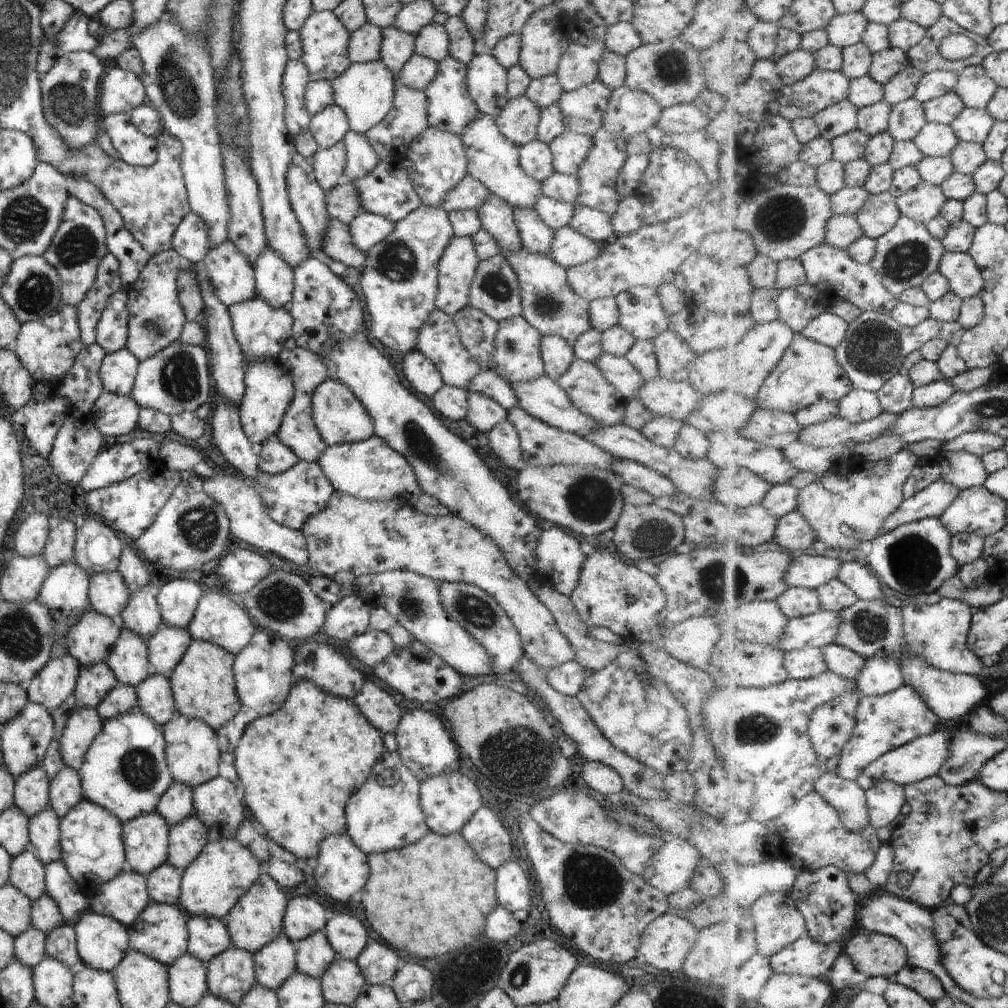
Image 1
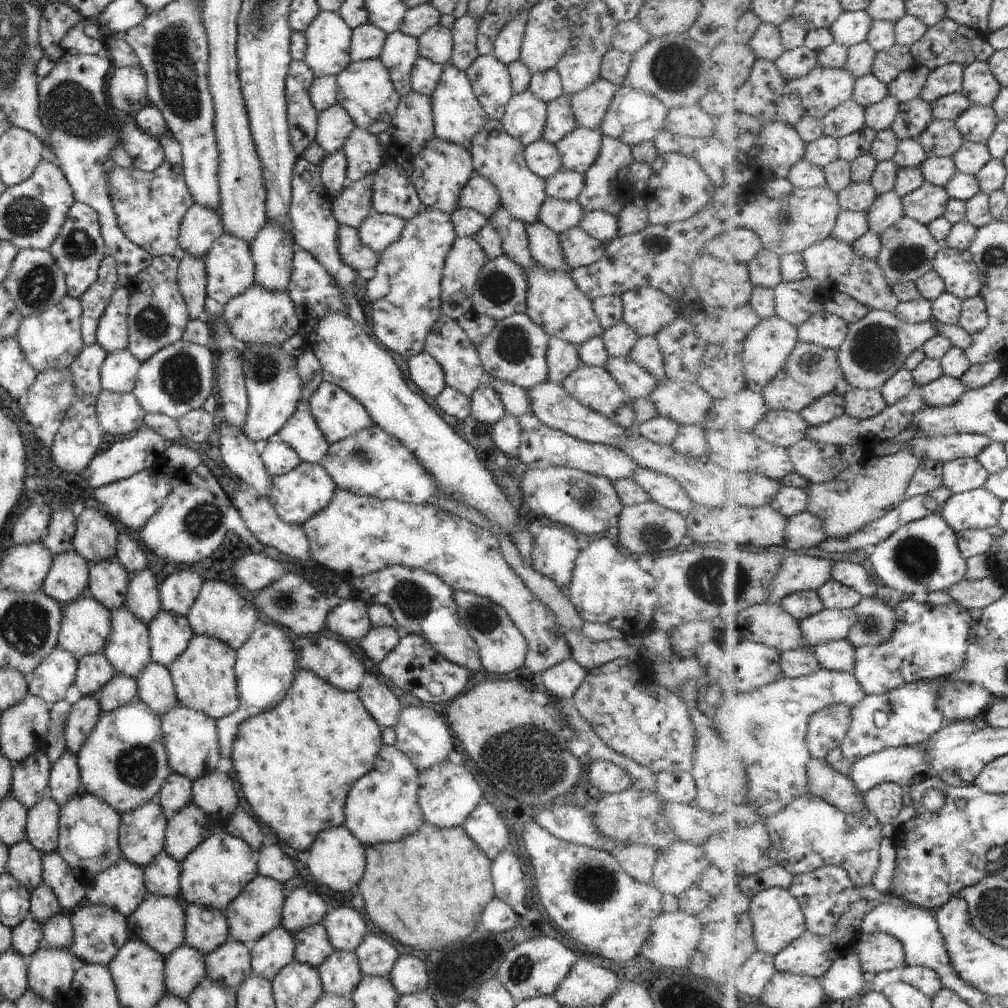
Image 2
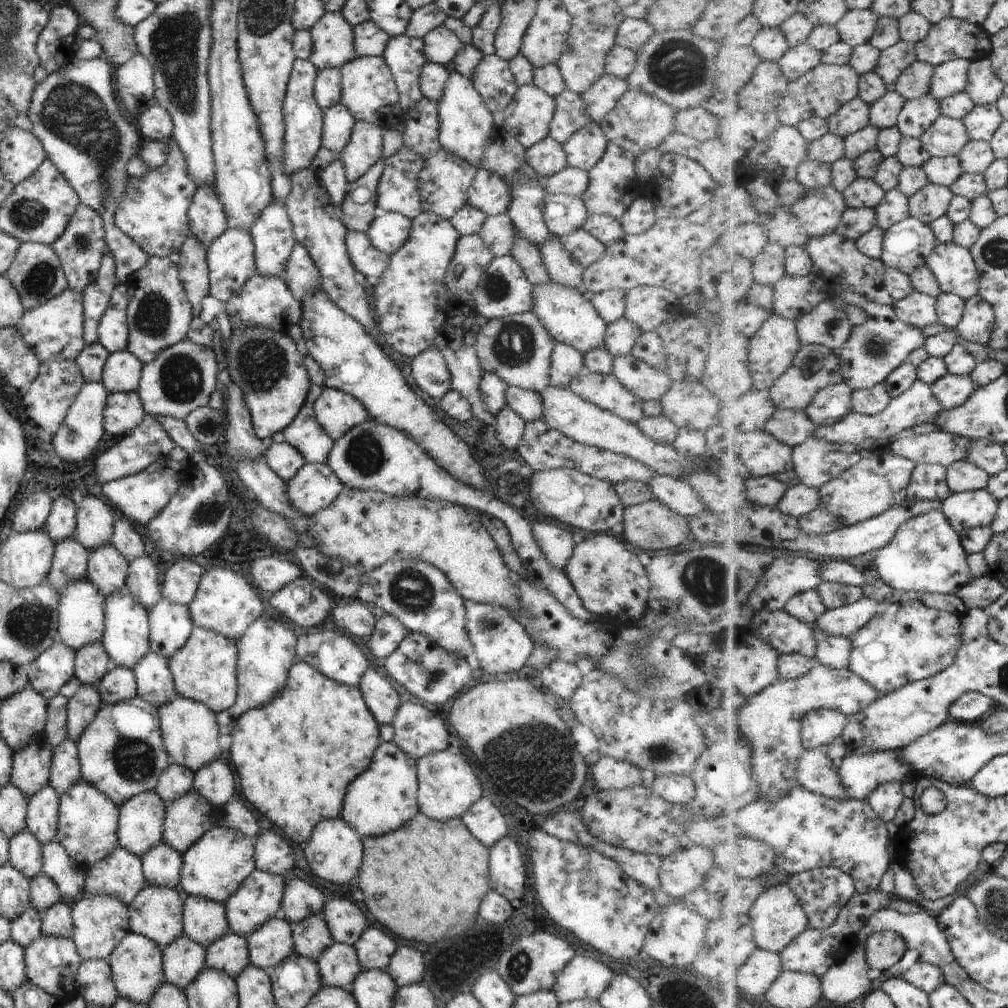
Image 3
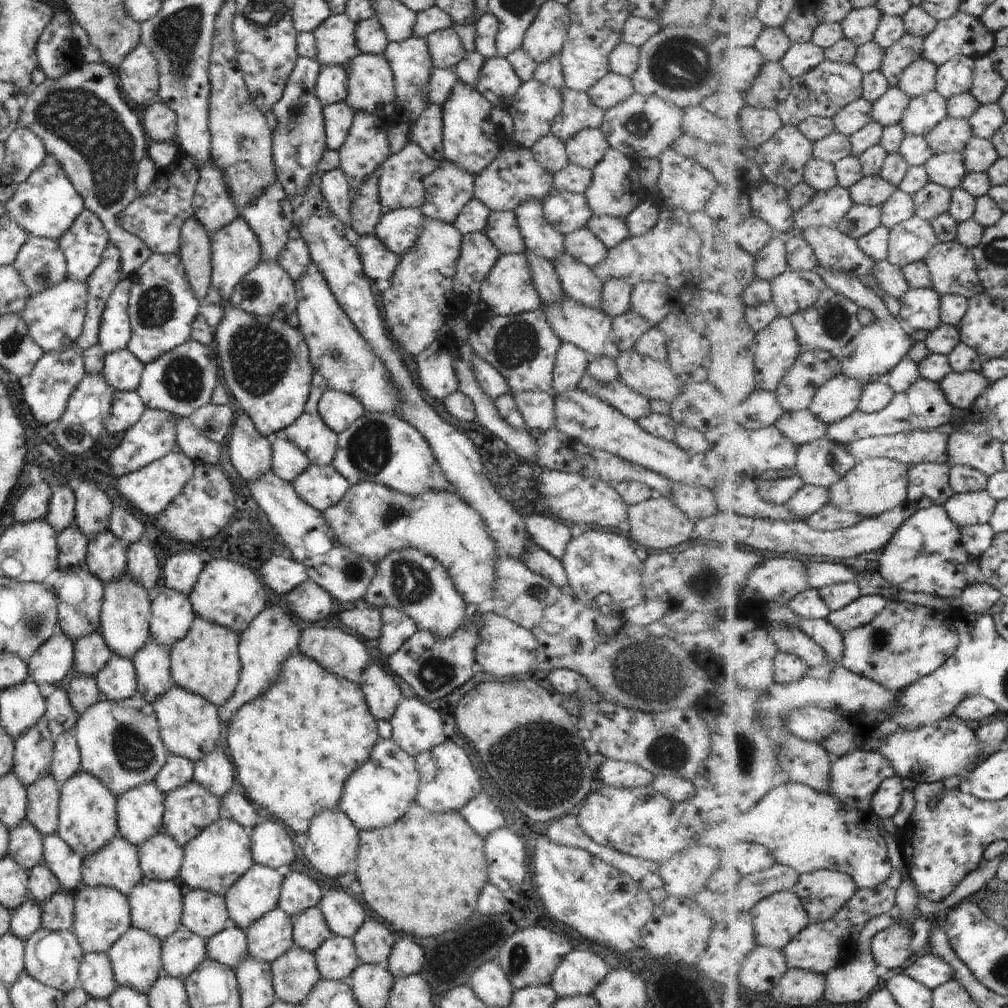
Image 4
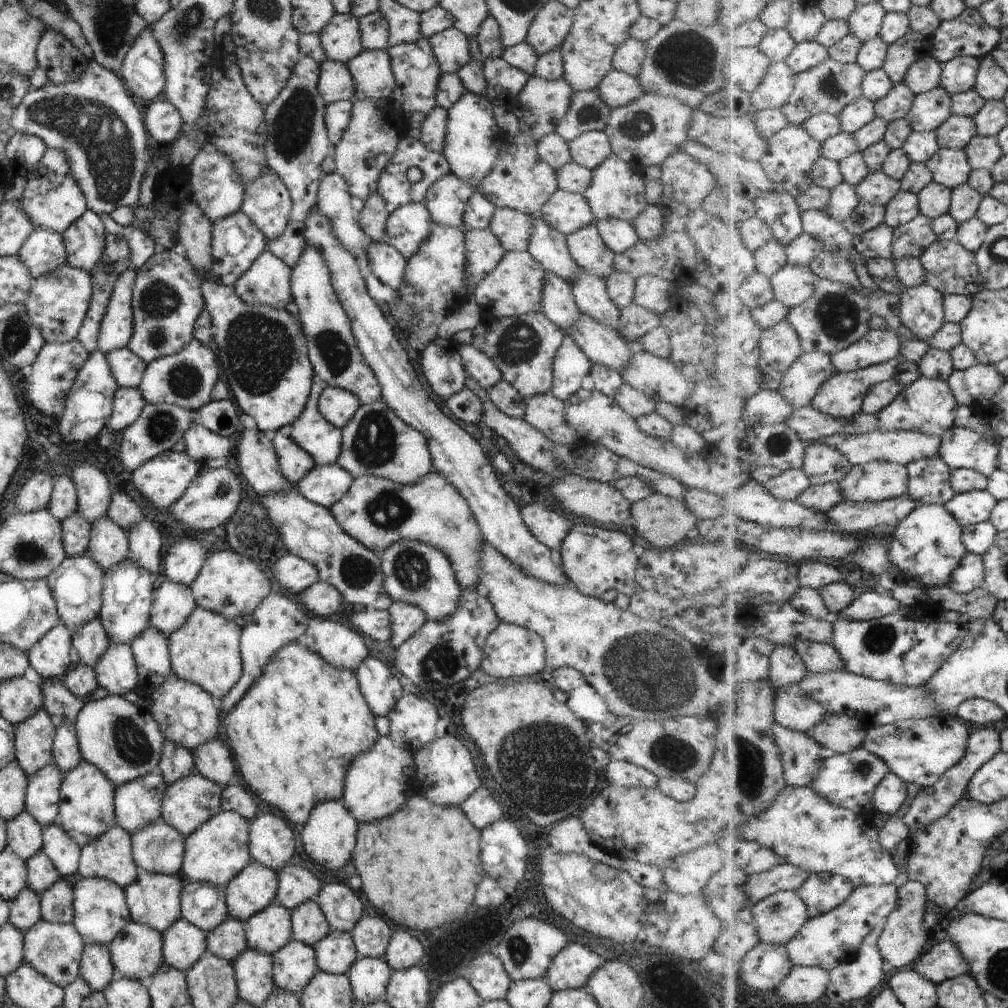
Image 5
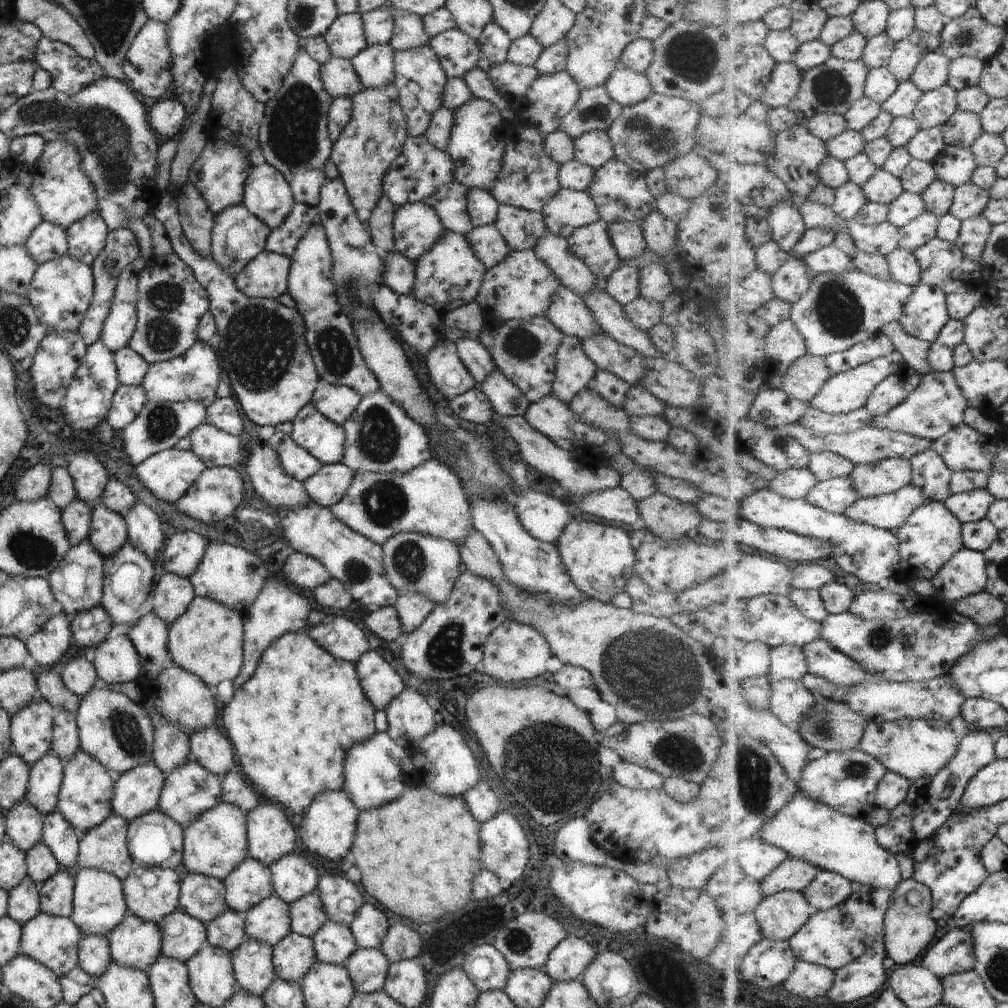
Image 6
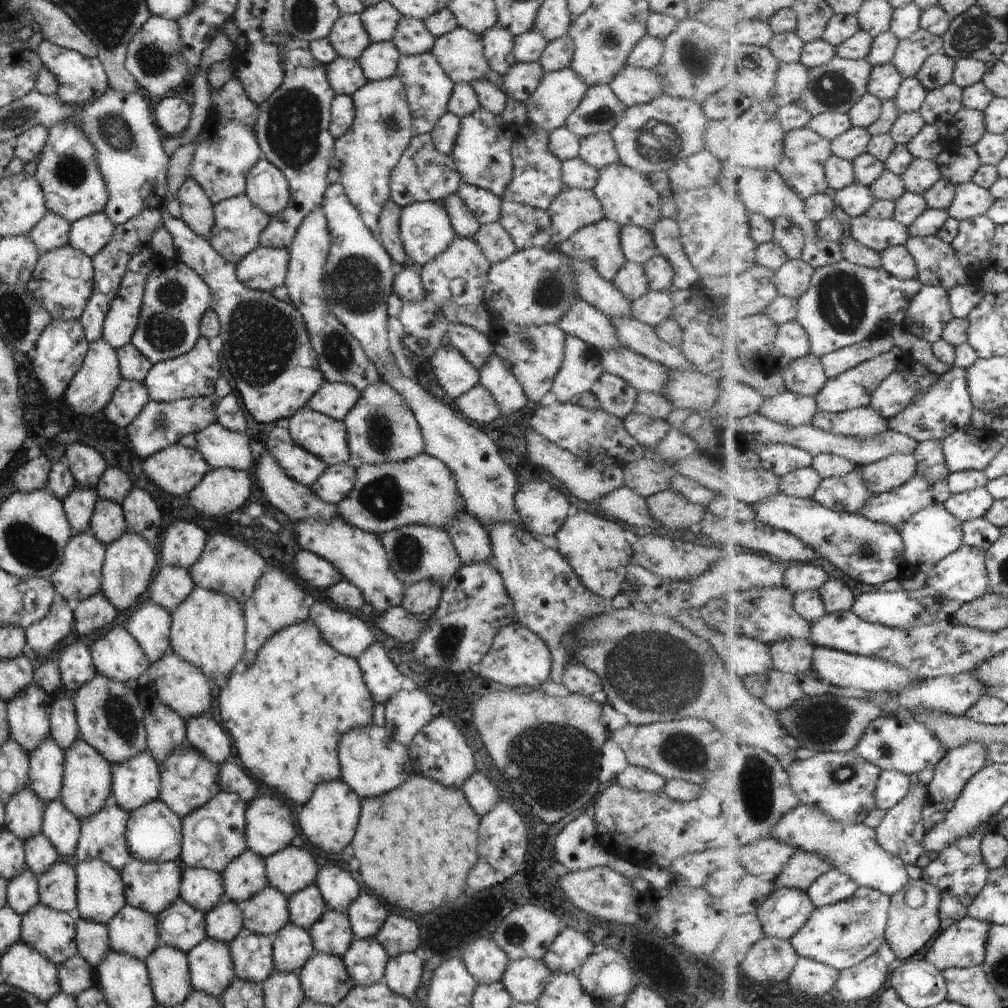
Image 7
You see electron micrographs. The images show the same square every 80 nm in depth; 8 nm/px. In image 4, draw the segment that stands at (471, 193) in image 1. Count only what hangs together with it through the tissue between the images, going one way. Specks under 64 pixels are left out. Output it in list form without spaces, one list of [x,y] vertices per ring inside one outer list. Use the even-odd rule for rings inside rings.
[[[515,144],[503,148],[478,175],[472,180],[472,198],[483,203],[491,212],[512,211],[524,200],[540,201],[552,188],[552,174],[541,168],[528,148]]]

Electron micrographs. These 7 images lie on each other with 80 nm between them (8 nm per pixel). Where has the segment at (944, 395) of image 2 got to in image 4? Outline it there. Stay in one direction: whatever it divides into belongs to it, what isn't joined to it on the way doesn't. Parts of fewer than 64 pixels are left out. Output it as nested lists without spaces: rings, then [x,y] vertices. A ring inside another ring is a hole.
[[[951,371],[940,383],[947,402],[959,411],[973,409],[973,404],[991,384],[979,371]]]

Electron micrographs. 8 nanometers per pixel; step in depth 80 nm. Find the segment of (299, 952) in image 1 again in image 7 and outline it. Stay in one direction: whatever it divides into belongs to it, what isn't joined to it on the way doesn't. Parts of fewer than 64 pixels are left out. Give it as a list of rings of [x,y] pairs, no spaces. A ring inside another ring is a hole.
[[[314,883],[301,890],[295,890],[295,894],[289,894],[286,900],[288,922],[301,926],[303,930],[308,930],[309,926],[315,920],[319,920],[321,914],[326,910]]]

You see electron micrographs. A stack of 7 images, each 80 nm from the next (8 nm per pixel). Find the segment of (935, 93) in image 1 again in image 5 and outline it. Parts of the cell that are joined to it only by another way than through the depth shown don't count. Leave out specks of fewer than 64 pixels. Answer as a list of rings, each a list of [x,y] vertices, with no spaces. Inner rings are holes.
[[[965,55],[946,62],[940,86],[951,96],[975,89],[980,64],[980,58]]]

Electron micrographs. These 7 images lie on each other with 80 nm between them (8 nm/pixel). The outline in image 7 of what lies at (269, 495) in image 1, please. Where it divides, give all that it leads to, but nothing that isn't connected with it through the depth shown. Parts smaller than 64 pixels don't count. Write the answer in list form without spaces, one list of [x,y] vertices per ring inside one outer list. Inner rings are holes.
[[[346,463],[327,466],[309,489],[322,502],[337,505],[353,490],[355,474],[355,468]]]

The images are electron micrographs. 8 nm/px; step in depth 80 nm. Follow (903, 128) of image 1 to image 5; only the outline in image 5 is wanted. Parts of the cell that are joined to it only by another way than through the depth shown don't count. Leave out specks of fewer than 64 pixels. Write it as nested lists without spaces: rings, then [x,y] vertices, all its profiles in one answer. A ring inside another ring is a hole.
[[[941,86],[915,97],[907,119],[913,131],[936,131],[952,115],[952,96]]]

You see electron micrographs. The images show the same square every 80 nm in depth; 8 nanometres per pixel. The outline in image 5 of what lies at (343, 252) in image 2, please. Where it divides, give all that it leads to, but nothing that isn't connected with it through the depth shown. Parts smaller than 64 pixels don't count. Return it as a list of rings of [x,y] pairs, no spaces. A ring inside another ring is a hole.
[[[386,242],[369,243],[366,248],[366,256],[370,273],[396,292],[401,286],[406,260]]]

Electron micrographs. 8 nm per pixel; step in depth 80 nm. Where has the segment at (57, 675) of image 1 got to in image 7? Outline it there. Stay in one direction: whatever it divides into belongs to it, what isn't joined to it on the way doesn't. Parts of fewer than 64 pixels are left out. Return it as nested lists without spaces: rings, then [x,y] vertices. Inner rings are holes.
[[[59,598],[42,619],[24,628],[24,639],[29,648],[39,656],[39,661],[48,659],[46,656],[69,634],[73,624],[71,608],[71,604]]]

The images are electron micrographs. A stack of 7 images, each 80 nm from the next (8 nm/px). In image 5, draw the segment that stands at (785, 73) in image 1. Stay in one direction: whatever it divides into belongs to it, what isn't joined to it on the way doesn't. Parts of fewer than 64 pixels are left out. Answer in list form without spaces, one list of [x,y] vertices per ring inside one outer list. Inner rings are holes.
[[[816,40],[796,43],[785,62],[796,74],[811,70],[813,67],[822,65],[828,58],[828,48],[819,44]]]

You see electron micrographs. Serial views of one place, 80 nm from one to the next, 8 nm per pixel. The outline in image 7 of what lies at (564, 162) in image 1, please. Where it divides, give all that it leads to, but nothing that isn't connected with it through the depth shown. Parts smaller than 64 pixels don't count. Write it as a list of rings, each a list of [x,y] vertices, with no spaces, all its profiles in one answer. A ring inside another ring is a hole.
[[[603,133],[579,139],[578,158],[597,170],[618,162],[610,136]]]

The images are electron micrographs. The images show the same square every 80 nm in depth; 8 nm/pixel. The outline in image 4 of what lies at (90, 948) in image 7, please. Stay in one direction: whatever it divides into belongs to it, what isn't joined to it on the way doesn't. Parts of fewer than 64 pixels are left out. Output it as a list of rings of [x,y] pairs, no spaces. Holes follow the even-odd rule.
[[[103,953],[82,955],[78,966],[78,981],[91,999],[106,999],[117,986],[109,959]]]

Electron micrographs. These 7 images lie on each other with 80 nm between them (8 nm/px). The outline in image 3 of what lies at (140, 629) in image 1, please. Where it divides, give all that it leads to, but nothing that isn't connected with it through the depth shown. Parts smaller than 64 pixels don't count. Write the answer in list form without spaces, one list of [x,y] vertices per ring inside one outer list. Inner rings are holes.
[[[144,555],[128,563],[124,591],[146,612],[160,600],[157,567]]]

